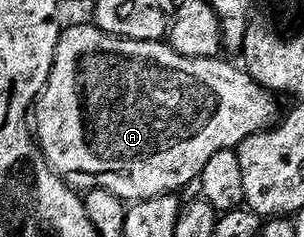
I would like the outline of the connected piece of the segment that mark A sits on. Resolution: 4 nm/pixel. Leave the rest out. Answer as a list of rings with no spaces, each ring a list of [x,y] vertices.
[[[94,23],[71,24],[62,29],[59,33],[59,41],[53,54],[53,66],[49,70],[47,80],[43,84],[43,90],[37,97],[39,109],[35,112],[35,126],[33,135],[43,150],[43,156],[54,171],[60,174],[67,172],[88,172],[91,176],[99,176],[93,180],[94,187],[109,190],[124,202],[136,200],[148,200],[151,196],[165,196],[178,193],[178,188],[183,188],[187,183],[194,181],[199,171],[217,154],[226,148],[234,149],[244,140],[246,136],[252,136],[254,132],[262,132],[272,127],[271,115],[275,112],[275,100],[268,89],[260,86],[251,75],[242,67],[234,68],[231,64],[222,64],[215,56],[182,56],[172,50],[171,45],[158,40],[137,40],[134,41],[135,57],[131,65],[126,68],[119,64],[114,68],[115,56],[111,51],[115,48],[116,41],[107,32],[96,28]]]

